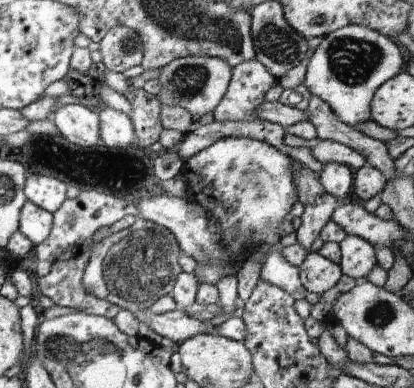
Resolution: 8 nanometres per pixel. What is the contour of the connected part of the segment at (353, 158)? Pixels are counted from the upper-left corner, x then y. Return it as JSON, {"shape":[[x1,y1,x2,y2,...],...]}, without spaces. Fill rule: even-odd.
{"shape":[[323,139,317,143,311,152,312,156,322,164,336,162,348,166,353,171,368,164,360,152,329,139]]}

